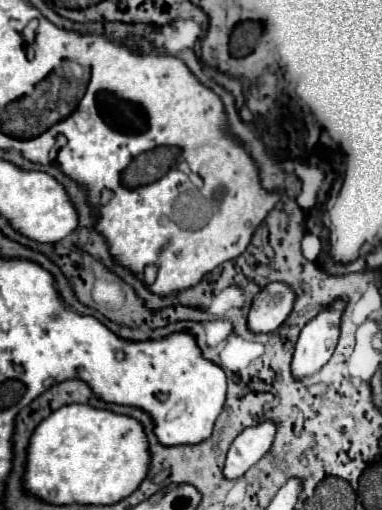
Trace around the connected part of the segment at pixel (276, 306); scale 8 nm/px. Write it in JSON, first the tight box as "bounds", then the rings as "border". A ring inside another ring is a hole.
{"bounds":[249,282,295,332],"border":[[[285,282],[267,284],[255,298],[249,310],[249,328],[253,332],[275,332],[293,312],[295,292]]]}

